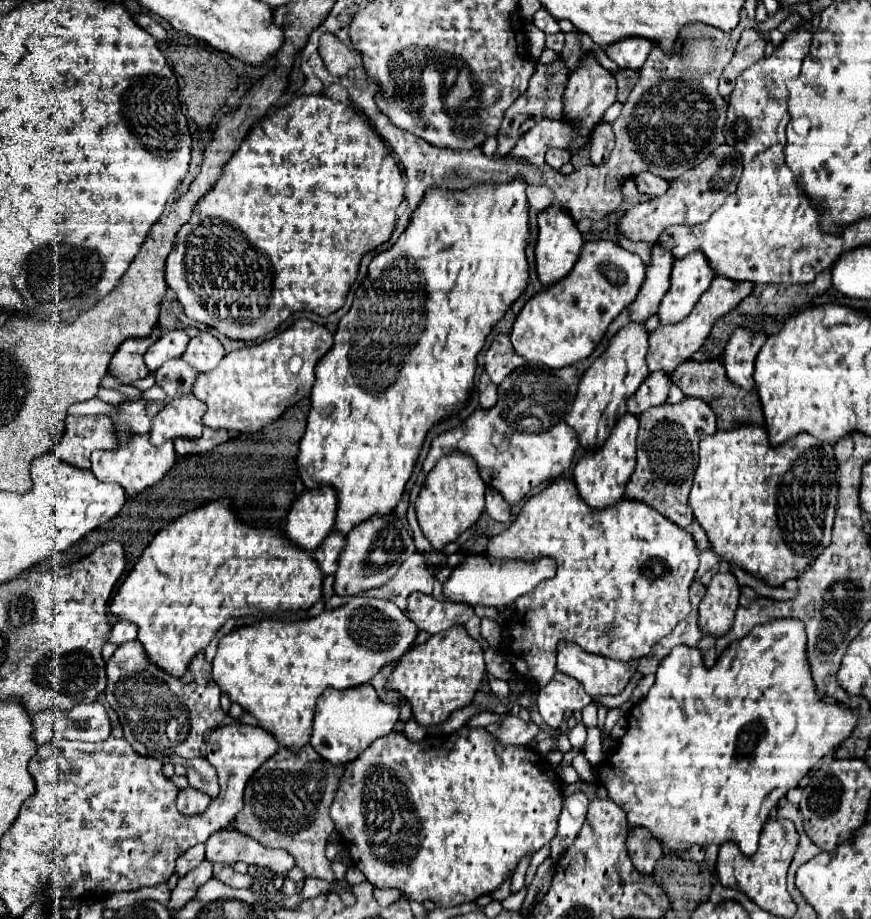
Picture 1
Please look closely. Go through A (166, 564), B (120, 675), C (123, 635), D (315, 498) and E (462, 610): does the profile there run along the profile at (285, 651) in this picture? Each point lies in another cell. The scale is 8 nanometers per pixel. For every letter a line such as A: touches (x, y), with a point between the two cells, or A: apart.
A: touches (266, 617)
B: touches (214, 679)
C: apart
D: apart
E: touches (411, 620)

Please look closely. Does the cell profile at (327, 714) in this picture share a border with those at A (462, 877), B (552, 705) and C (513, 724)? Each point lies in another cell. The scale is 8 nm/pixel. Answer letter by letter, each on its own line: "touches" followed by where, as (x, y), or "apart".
A: touches (368, 747)
B: apart
C: apart

